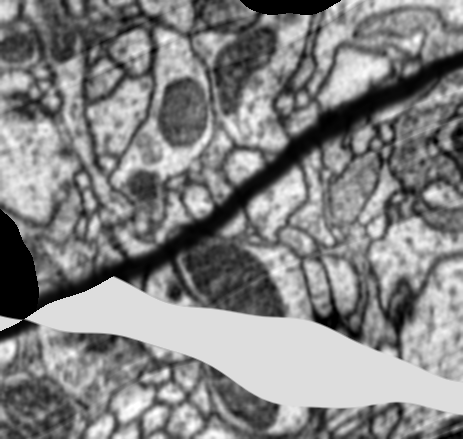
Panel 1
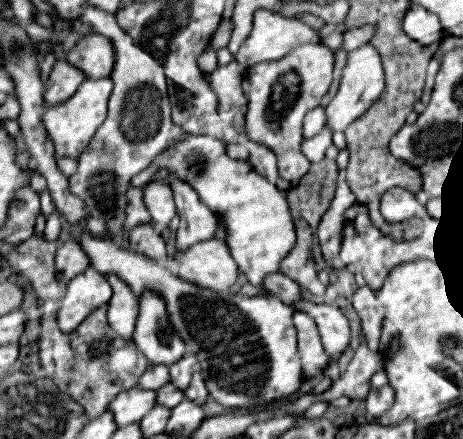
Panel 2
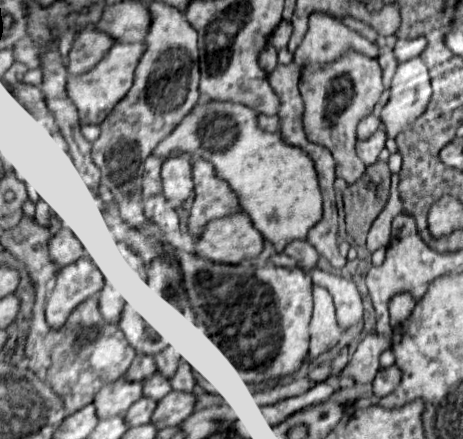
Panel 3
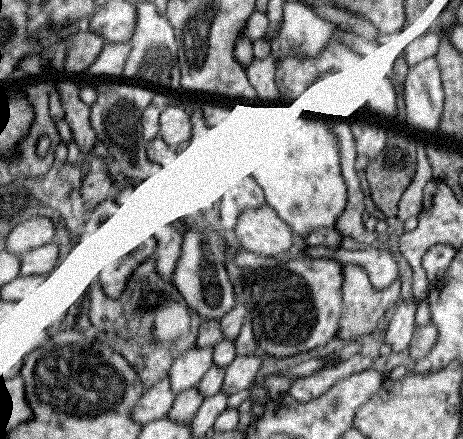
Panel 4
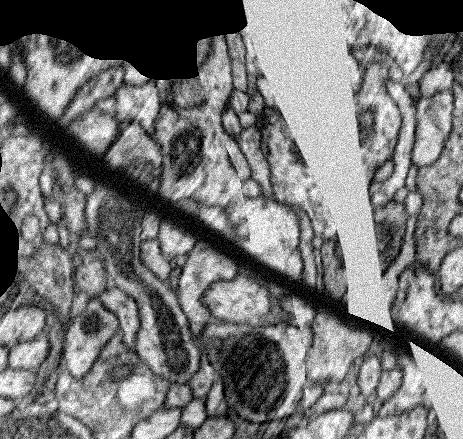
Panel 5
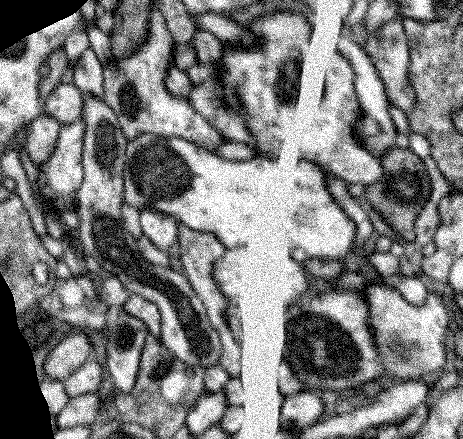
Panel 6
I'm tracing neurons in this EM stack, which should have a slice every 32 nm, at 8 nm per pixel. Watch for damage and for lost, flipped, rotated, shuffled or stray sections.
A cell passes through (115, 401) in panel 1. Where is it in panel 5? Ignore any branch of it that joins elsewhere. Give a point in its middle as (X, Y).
(152, 432)

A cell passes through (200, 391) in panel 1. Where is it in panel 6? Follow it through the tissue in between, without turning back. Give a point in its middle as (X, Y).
(286, 381)

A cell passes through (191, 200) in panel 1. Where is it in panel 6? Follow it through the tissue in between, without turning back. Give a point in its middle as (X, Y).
(161, 231)

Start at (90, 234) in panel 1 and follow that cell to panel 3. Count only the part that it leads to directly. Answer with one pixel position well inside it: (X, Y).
(42, 218)

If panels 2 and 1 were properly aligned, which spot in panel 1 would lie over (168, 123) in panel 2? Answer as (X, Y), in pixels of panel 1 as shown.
(211, 127)

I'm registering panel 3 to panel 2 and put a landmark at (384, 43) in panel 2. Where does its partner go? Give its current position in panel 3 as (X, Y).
(430, 58)

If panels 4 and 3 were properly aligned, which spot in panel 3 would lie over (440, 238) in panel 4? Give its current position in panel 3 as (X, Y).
(403, 282)

